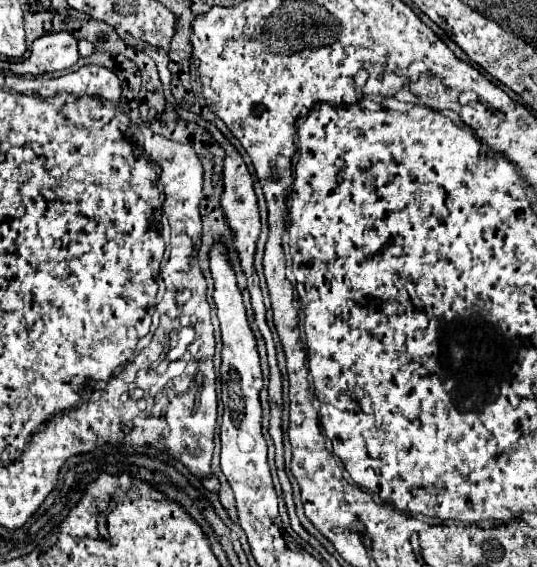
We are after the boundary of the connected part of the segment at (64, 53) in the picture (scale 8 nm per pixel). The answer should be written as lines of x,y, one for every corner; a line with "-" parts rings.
49,33
33,41
33,49
28,58
31,63
39,68
39,74
69,69
77,63
77,39
67,33

